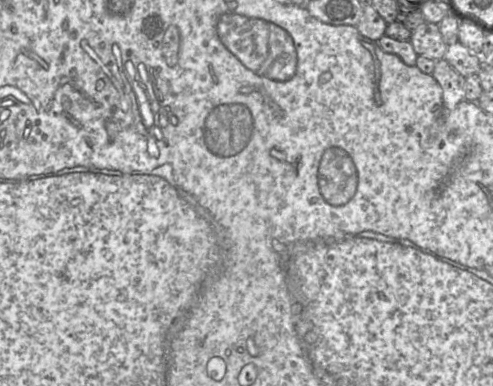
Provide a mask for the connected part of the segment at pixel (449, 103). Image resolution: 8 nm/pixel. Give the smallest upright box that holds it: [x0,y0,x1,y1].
[432,59,465,109]

